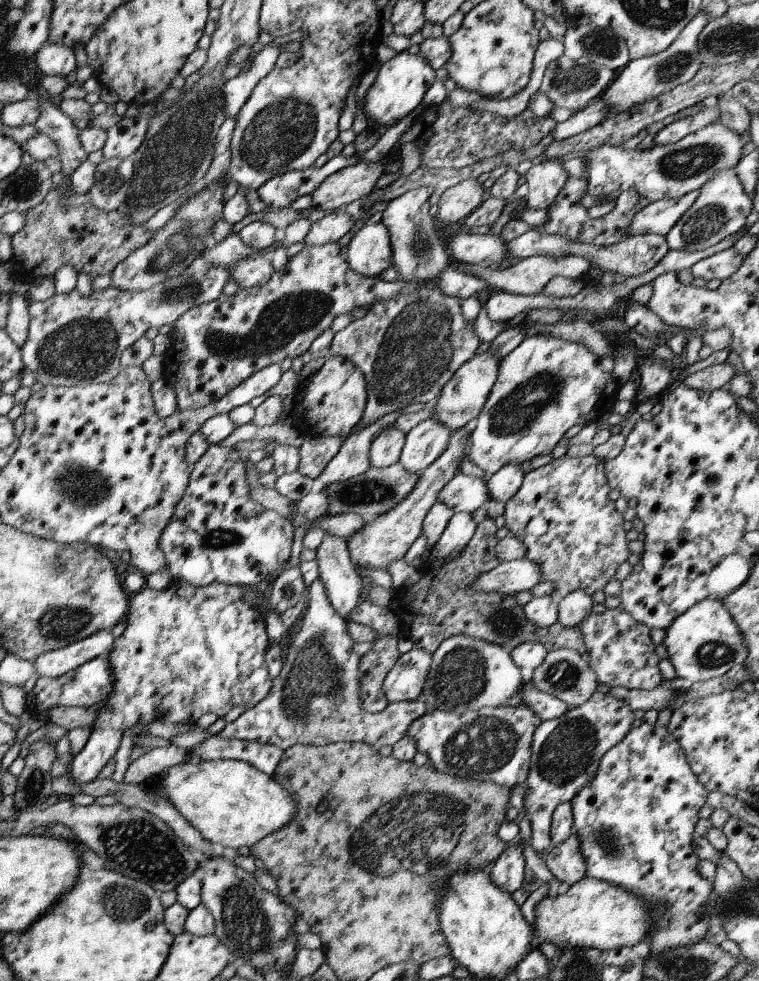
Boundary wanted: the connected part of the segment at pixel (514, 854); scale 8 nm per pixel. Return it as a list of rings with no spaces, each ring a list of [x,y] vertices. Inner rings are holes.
[[[517,842],[515,846],[509,844],[509,848],[503,850],[503,854],[499,854],[499,858],[489,866],[491,884],[503,890],[505,894],[513,894],[515,890],[523,888],[523,870],[525,870],[525,862],[521,856],[523,844],[525,842]]]

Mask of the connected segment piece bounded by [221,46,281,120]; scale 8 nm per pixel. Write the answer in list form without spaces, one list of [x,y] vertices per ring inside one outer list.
[[[265,46],[251,62],[251,68],[247,72],[241,72],[239,76],[227,80],[221,86],[221,94],[223,94],[223,112],[227,120],[233,120],[237,116],[237,112],[241,112],[241,106],[247,102],[247,98],[251,96],[255,84],[269,72],[275,70],[275,60],[281,54],[279,46]]]

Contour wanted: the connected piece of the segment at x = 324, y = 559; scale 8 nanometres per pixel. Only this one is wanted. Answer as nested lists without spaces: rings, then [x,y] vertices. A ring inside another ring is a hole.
[[[323,536],[315,548],[315,560],[319,568],[317,580],[323,584],[329,604],[349,622],[349,614],[361,602],[363,578],[349,558],[347,542],[337,536]]]

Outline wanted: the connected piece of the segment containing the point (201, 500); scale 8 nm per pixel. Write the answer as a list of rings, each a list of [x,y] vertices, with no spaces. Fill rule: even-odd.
[[[209,446],[205,454],[189,468],[189,484],[185,494],[177,502],[169,524],[159,536],[159,548],[165,556],[165,568],[171,572],[173,582],[187,582],[193,586],[207,586],[211,582],[241,586],[245,590],[255,590],[267,574],[277,576],[289,562],[293,524],[289,518],[263,508],[249,496],[249,486],[245,478],[245,460],[233,448]]]

